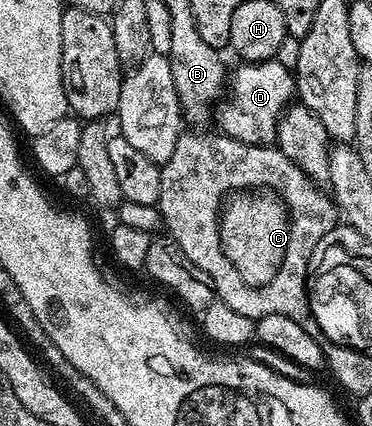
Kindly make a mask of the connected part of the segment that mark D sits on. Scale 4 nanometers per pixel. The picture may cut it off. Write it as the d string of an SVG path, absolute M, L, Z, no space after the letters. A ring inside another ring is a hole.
M276 58L271 60L259 60L256 62L238 63L238 68L231 72L231 92L233 88L233 97L229 104L221 102L215 108L215 124L217 124L224 135L230 136L233 140L238 140L244 144L264 144L272 145L277 138L277 123L285 113L286 108L295 100L295 76L283 62Z

